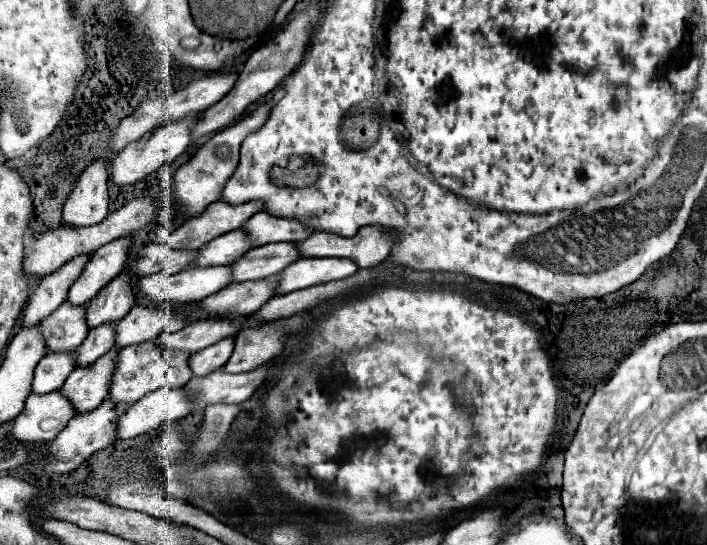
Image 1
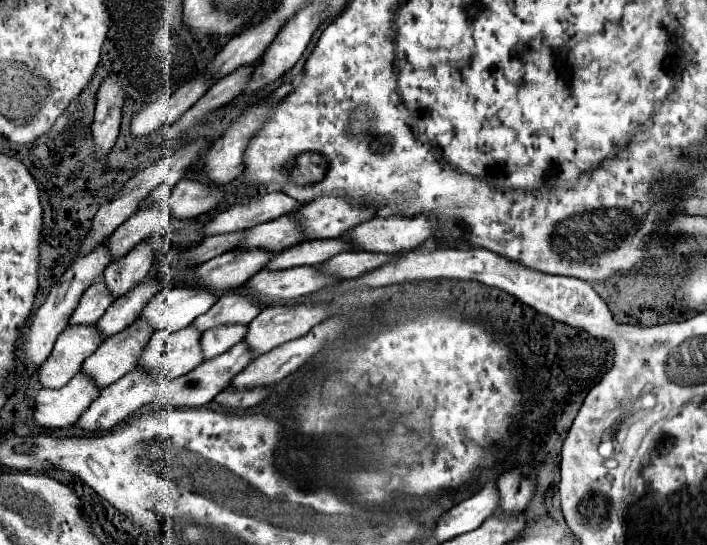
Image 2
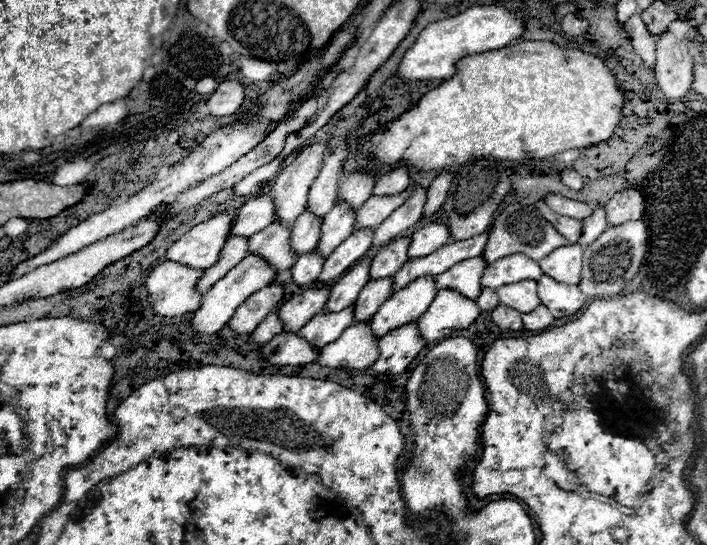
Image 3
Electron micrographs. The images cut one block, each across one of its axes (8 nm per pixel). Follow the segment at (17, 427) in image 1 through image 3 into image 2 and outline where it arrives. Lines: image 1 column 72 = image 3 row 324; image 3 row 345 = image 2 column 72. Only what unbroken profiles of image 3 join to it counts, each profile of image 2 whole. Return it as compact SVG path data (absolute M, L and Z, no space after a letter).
M82 372L58 390L42 388L34 398L32 420L44 428L68 428L98 396L98 388Z

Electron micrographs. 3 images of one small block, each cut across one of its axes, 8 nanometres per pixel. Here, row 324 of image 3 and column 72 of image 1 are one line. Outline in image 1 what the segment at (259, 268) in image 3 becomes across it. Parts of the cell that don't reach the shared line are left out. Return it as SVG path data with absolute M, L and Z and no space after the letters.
M96 158L82 172L76 188L64 204L64 220L70 226L94 226L108 216L108 160Z

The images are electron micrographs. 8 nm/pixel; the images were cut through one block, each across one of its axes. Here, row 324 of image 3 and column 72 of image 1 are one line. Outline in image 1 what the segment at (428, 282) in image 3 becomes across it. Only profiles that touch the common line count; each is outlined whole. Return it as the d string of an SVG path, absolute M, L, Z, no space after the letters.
M112 348L92 366L80 366L72 370L62 386L62 392L70 398L78 412L94 410L108 396L108 384L112 382L112 368L116 366L118 352L120 348Z

